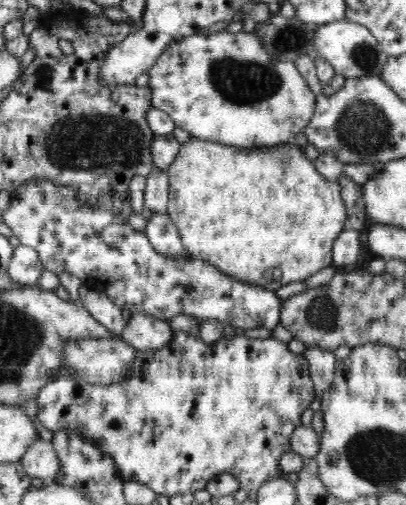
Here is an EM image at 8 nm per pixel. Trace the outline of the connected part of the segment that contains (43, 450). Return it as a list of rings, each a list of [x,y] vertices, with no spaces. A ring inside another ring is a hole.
[[[38,437],[33,446],[20,460],[25,472],[31,479],[42,479],[46,483],[54,481],[61,470],[61,463],[52,442]]]

